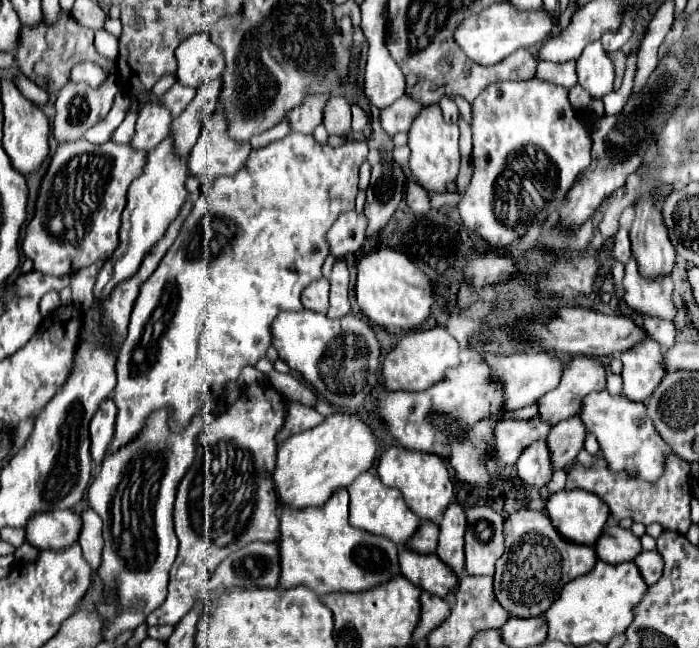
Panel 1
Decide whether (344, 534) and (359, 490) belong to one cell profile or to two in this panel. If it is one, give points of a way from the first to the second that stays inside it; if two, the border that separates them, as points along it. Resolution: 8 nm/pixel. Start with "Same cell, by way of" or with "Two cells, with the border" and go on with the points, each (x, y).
Two cells, with the border (346, 488), (350, 496), (349, 524), (355, 528), (384, 536), (399, 546)

